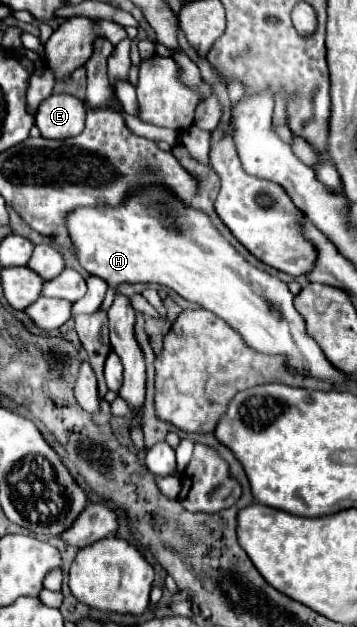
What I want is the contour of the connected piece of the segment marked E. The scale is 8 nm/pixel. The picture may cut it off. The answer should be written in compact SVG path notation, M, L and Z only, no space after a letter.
M52 94L40 102L36 112L36 126L44 138L64 140L78 136L84 130L86 108L84 102L70 94Z

